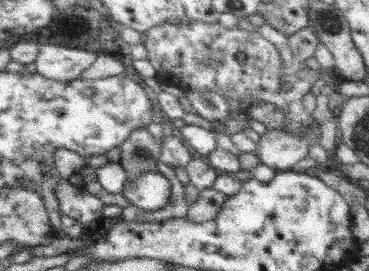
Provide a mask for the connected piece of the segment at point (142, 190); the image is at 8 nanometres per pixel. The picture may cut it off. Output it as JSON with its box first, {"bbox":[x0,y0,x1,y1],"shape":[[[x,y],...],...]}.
{"bbox":[122,171,171,212],"shape":[[[159,171],[144,172],[133,180],[127,178],[122,194],[130,205],[145,212],[152,212],[169,204],[171,183]]]}

